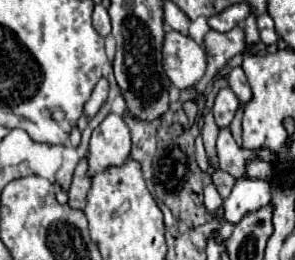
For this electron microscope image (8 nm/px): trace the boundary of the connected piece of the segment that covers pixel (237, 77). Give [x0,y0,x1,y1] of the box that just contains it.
[229,67,251,103]

